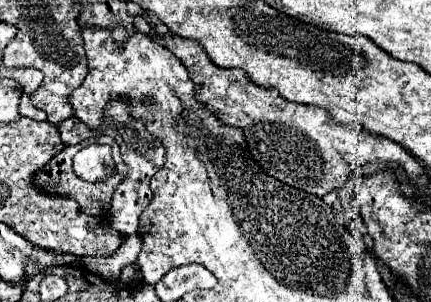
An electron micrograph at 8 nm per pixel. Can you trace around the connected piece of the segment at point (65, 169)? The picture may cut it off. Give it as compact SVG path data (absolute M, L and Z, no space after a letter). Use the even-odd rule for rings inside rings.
M100 135L100 137L92 137L92 139L86 139L86 141L82 141L82 143L78 143L78 145L72 145L72 147L66 147L62 153L58 153L56 157L52 157L52 161L36 175L36 179L34 179L34 183L42 189L42 191L48 191L48 193L56 193L56 195L62 195L62 197L70 197L70 199L76 199L78 203L80 203L80 209L86 213L86 215L106 215L108 213L108 209L110 209L110 201L112 201L112 195L114 195L114 189L116 189L116 185L126 177L126 165L124 165L124 161L122 161L122 157L120 157L120 147L118 147L118 143L114 141L114 139L110 139L110 137L106 137L106 135ZM90 143L98 143L98 145L104 145L104 143L108 143L110 147L112 147L112 159L114 159L114 171L112 171L112 175L106 179L106 181L98 181L98 183L88 183L88 181L84 181L84 179L80 179L80 177L76 177L76 173L74 173L74 169L72 169L72 157L80 151L80 149L84 149L86 145L90 145Z

